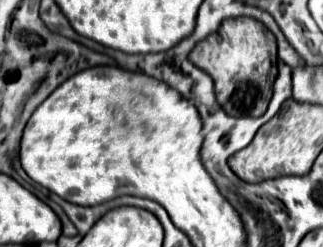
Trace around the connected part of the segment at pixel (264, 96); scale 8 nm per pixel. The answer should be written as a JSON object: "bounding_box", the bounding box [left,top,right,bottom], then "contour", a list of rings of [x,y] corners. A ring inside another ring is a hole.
{"bounding_box":[189,18,277,116],"contour":[[[227,18],[217,32],[209,34],[205,40],[197,42],[197,46],[191,50],[189,60],[201,68],[203,72],[207,72],[213,82],[215,82],[215,94],[217,94],[217,102],[221,104],[221,108],[229,114],[229,116],[261,116],[271,100],[273,94],[273,80],[277,76],[277,54],[275,54],[275,42],[271,40],[269,32],[265,30],[265,26],[255,20],[255,18]]]}

